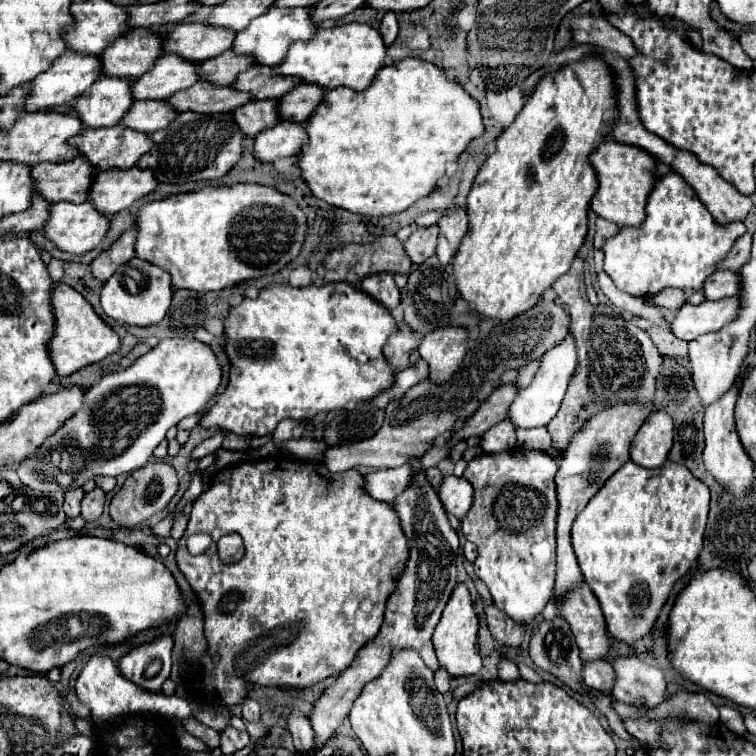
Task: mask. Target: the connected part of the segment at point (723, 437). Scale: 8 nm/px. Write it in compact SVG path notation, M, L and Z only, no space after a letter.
M744 370L738 374L736 384L730 388L730 392L726 392L724 398L720 398L718 402L712 402L712 406L706 406L706 416L704 416L704 436L706 436L706 448L702 456L704 464L714 474L714 478L736 496L746 496L754 480L754 462L742 448L740 438L736 434L736 426L734 426L734 406L736 406L742 376L744 376Z

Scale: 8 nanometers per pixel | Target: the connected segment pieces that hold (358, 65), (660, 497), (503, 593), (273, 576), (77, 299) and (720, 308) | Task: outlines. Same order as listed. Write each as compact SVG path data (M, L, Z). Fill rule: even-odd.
M352 22L334 28L318 28L314 38L290 46L286 58L272 70L278 76L296 76L300 82L316 84L324 90L340 86L352 90L366 90L374 80L376 72L382 68L384 56L386 56L386 44L380 32L368 24Z
M626 462L622 470L608 478L606 486L598 490L598 494L588 502L586 510L578 514L572 526L572 546L586 584L602 604L608 636L612 640L634 648L652 632L674 584L686 576L692 562L702 552L708 502L708 486L694 478L692 472L682 464L666 462L664 466L650 470L634 462Z
M518 448L500 452L500 454L480 454L474 460L470 460L466 470L464 470L464 478L474 486L472 508L468 510L466 518L462 518L462 534L466 536L468 542L474 542L476 548L478 548L474 570L480 576L480 580L484 580L484 584L488 586L494 604L498 608L502 608L510 618L514 618L520 624L528 624L530 620L534 620L542 612L542 608L548 604L548 600L552 598L552 590L554 590L554 578L556 578L556 508L558 508L556 486L554 486L556 470L558 470L558 462L552 456L548 456L548 454L540 452L540 450L518 450Z
M268 456L268 458L256 458L256 460L248 460L236 466L228 466L222 468L214 474L210 488L200 494L192 506L192 514L190 514L190 522L188 528L184 532L184 536L178 540L178 550L176 550L176 562L180 572L184 574L184 578L188 580L188 584L192 586L192 590L196 592L200 606L202 606L202 614L204 614L204 636L208 642L208 648L204 652L204 656L196 662L196 666L190 668L190 672L184 678L184 686L186 692L190 694L190 698L194 702L212 702L212 700L220 700L226 706L234 706L240 704L248 690L250 684L260 684L260 686L280 686L280 688L306 688L312 686L316 682L322 682L328 676L338 676L342 670L346 670L354 656L358 654L358 650L362 646L366 646L366 642L370 642L370 638L374 638L374 634L378 634L382 620L384 620L384 608L386 608L386 600L392 594L394 586L396 586L396 578L402 570L402 566L406 566L408 560L408 542L406 536L400 528L398 516L394 512L394 508L386 502L378 502L366 496L366 492L362 490L364 478L362 474L358 474L356 470L346 470L342 474L330 474L324 466L318 466L320 472L314 470L312 462L298 462L296 458L286 458L286 456ZM198 532L206 532L212 536L212 546L198 554L192 556L186 550L186 538ZM236 532L242 536L244 540L244 556L240 562L234 564L224 564L218 554L216 554L216 538ZM364 604L370 604L370 610L364 608ZM212 656L220 656L218 664L212 662Z
M58 282L52 288L50 300L52 300L52 312L54 312L54 334L50 338L52 342L48 342L50 346L48 352L50 352L50 360L54 360L54 370L58 376L70 376L72 372L88 364L100 362L102 358L106 358L108 354L120 348L118 334L96 316L96 312L80 292L76 292L64 282Z
M734 296L716 302L706 300L698 306L684 304L672 322L672 334L680 340L690 342L702 334L720 330L722 326L726 326L736 318L738 310L740 310L740 302Z

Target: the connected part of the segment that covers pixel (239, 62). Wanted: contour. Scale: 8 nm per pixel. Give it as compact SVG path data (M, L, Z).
M226 50L224 54L218 54L214 58L208 58L198 64L198 76L200 80L214 82L214 86L230 86L240 70L250 68L252 62L248 56L236 56L232 50Z

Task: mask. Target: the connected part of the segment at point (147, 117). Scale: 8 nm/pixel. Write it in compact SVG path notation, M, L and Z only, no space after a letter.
M146 100L146 102L134 102L134 106L130 106L130 112L126 112L126 118L120 124L138 130L142 134L152 134L154 130L166 128L176 116L178 112L174 112L172 106L168 106L168 102Z

